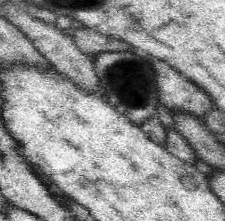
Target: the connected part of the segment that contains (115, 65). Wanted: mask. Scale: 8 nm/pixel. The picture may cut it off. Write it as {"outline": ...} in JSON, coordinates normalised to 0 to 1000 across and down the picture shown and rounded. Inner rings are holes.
{"outline":[[[453,231],[409,253],[409,281],[467,430],[524,507],[613,570],[698,511],[707,439],[689,330],[649,267],[569,231]]]}

